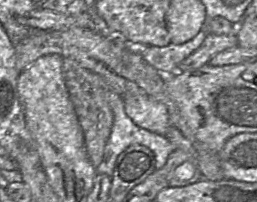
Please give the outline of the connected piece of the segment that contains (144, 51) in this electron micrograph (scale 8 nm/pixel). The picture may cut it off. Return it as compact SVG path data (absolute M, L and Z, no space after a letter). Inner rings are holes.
M201 30L195 37L183 44L170 43L169 45L163 47L138 46L138 52L141 53L143 59L158 72L162 73L165 76L173 75L173 73L178 71L178 65L201 46L206 35L209 33L211 32Z

